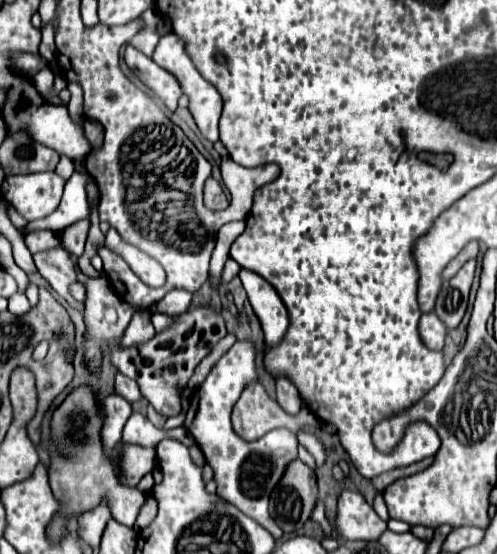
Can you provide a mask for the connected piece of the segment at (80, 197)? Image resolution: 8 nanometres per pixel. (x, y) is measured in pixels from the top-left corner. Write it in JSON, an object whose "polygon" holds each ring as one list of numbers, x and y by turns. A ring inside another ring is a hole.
{"polygon":[[74,172,64,186,62,202,56,208,56,212,52,212,48,218,28,222,23,233,44,229,50,230,50,232,54,232,54,230,58,232,58,230,64,230,66,226,70,226,78,220,88,218,86,184,88,184,88,178,80,172]]}

